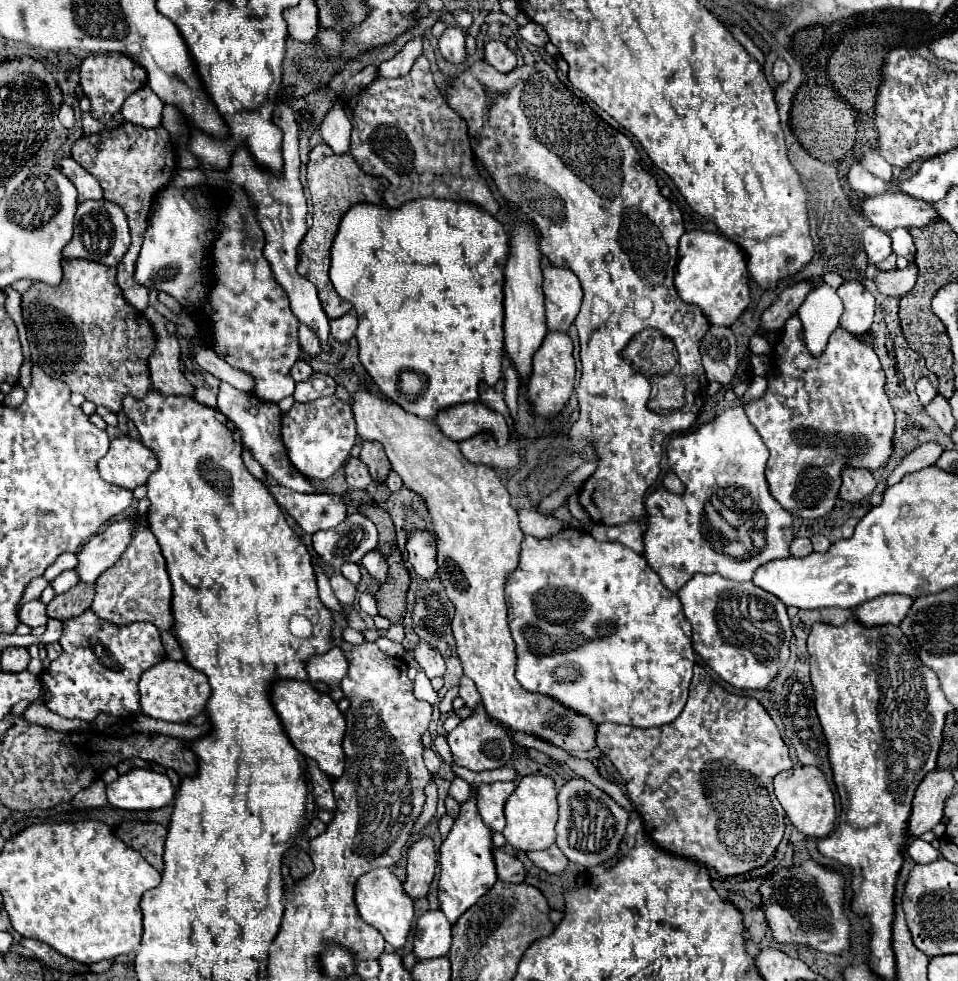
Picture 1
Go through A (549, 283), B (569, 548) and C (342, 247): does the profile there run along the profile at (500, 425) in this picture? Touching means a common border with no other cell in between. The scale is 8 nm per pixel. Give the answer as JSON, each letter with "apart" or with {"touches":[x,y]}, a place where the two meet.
{"A":"apart","B":"apart","C":{"touches":[453,405]}}

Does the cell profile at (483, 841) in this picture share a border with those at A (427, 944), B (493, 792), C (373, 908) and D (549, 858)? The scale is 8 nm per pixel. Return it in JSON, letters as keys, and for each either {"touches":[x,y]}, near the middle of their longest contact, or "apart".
{"A":{"touches":[445,916]},"B":{"touches":[480,812]},"C":"apart","D":"apart"}

